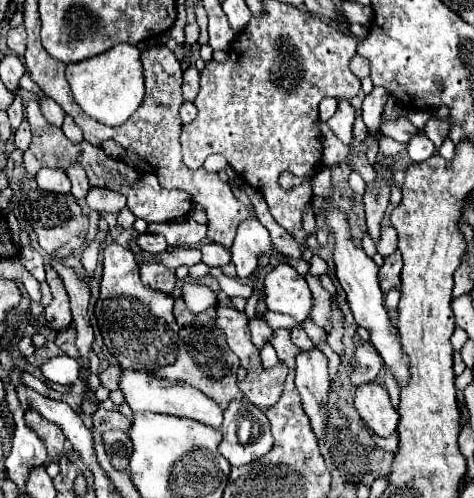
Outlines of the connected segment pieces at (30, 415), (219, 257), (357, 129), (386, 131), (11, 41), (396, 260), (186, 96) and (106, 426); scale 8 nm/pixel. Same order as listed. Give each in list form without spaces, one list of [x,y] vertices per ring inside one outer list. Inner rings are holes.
[[[27,410],[25,422],[29,422],[29,426],[33,426],[33,432],[41,438],[41,442],[45,442],[45,448],[49,450],[49,460],[63,452],[65,436],[57,424],[41,418],[41,414],[37,414],[37,410]]]
[[[207,242],[201,246],[203,262],[211,268],[223,268],[231,262],[231,254],[227,246],[217,246],[217,242]]]
[[[357,114],[357,118],[355,118],[355,124],[353,124],[353,138],[355,138],[355,142],[365,142],[365,140],[367,140],[367,126],[365,126],[361,114]]]
[[[407,118],[393,120],[393,124],[383,122],[381,132],[383,132],[383,136],[389,136],[389,138],[393,138],[397,142],[405,142],[405,144],[413,138],[413,134],[419,134],[419,130]]]
[[[17,26],[17,28],[11,28],[7,32],[7,46],[11,52],[15,52],[19,58],[23,58],[25,54],[25,26]]]
[[[395,252],[391,256],[385,258],[385,264],[379,268],[379,284],[381,284],[381,290],[383,292],[389,292],[391,288],[399,288],[401,286],[401,280],[399,280],[399,274],[401,274],[401,254]]]
[[[189,66],[183,72],[183,86],[181,86],[183,102],[193,102],[197,92],[199,92],[199,70],[195,66]]]
[[[99,408],[93,414],[93,428],[97,432],[101,432],[101,434],[107,432],[107,430],[115,430],[115,428],[127,432],[129,426],[131,426],[131,420],[127,416],[123,416],[121,412],[117,412],[117,410],[103,410],[103,408]]]

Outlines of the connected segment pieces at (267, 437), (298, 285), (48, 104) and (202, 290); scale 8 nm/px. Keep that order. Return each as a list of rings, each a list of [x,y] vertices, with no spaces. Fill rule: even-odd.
[[[235,400],[229,404],[219,430],[223,434],[219,452],[227,456],[231,466],[245,466],[273,448],[273,436],[267,416],[247,400]],[[243,420],[249,420],[251,430],[241,426]]]
[[[279,264],[263,280],[263,294],[267,310],[289,314],[301,324],[313,306],[311,290],[303,276],[293,266]]]
[[[41,96],[41,98],[39,98],[39,108],[41,108],[43,116],[45,116],[51,124],[55,124],[55,126],[61,126],[61,124],[63,124],[65,112],[57,106],[57,102],[53,102],[53,100],[47,98],[47,96]]]
[[[185,282],[181,286],[181,298],[185,300],[185,306],[191,308],[191,312],[203,312],[217,302],[217,296],[209,286],[193,282]]]

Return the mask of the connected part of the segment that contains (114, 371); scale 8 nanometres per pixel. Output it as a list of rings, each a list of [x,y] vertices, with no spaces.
[[[109,366],[105,372],[99,374],[99,380],[105,388],[117,390],[119,388],[119,376],[121,376],[121,368],[119,366]]]

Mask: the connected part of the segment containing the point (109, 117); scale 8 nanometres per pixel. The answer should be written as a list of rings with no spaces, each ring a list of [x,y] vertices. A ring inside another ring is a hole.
[[[117,44],[105,54],[75,62],[67,66],[67,82],[71,86],[75,102],[85,114],[99,120],[105,126],[121,126],[141,106],[145,84],[141,52],[133,44]]]

